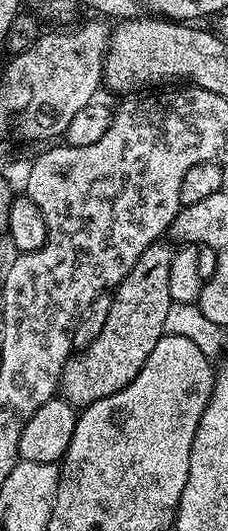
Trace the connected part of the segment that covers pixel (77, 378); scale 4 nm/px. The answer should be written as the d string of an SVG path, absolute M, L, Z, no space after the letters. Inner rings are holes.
M157 241L151 243L138 257L134 269L126 273L126 277L117 283L111 292L112 304L110 317L106 317L106 325L102 325L102 333L94 337L89 347L77 350L66 361L64 371L60 375L59 394L77 408L83 409L94 401L102 401L102 397L110 397L118 393L146 365L146 357L158 345L165 335L166 313L170 313L173 302L170 297L170 263L174 247L171 242Z

